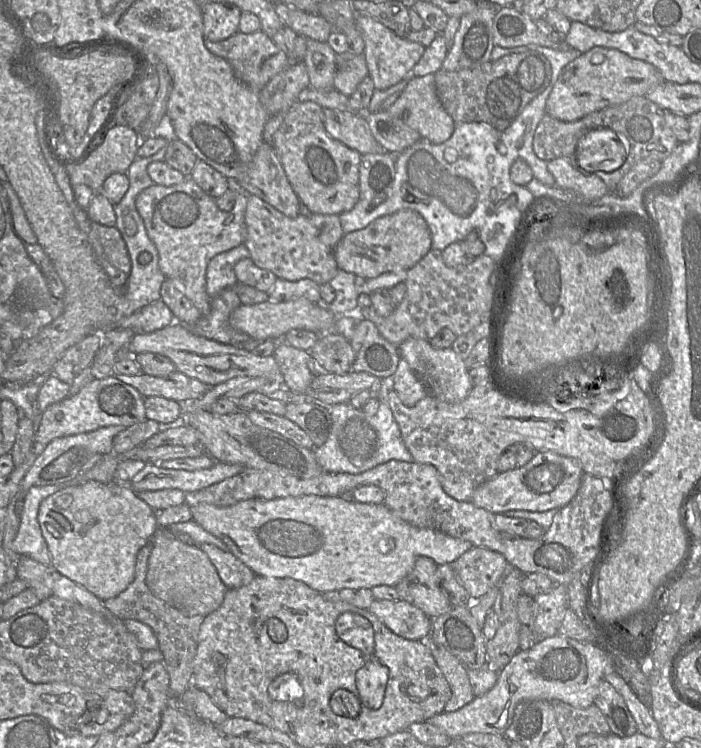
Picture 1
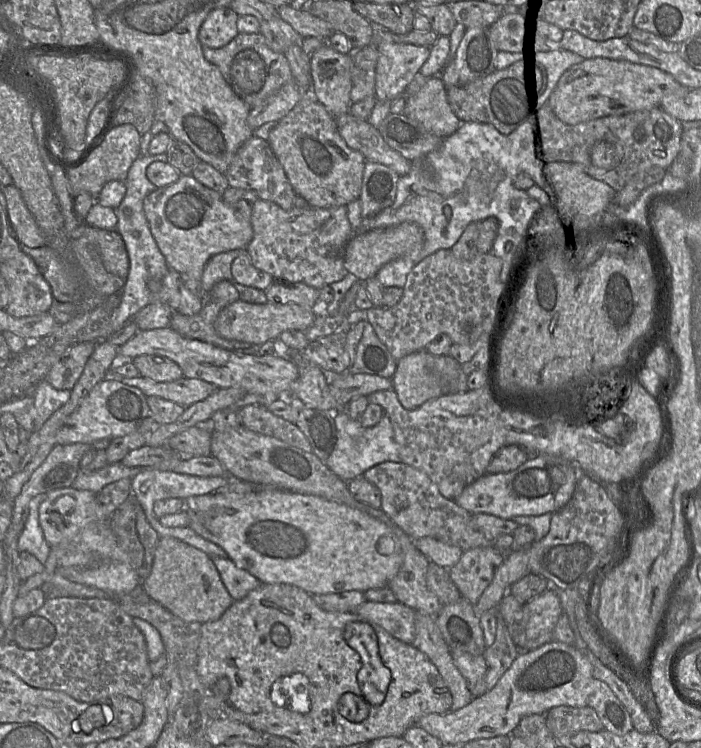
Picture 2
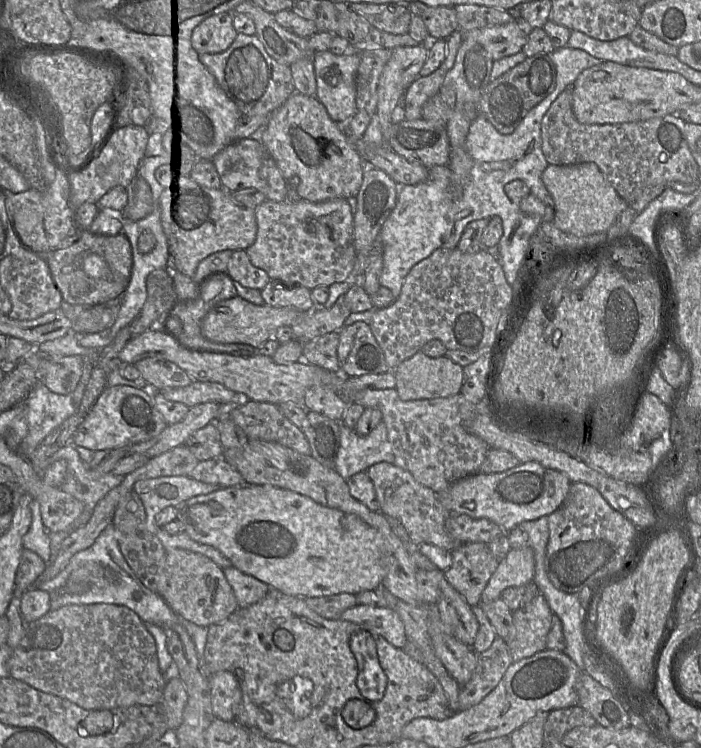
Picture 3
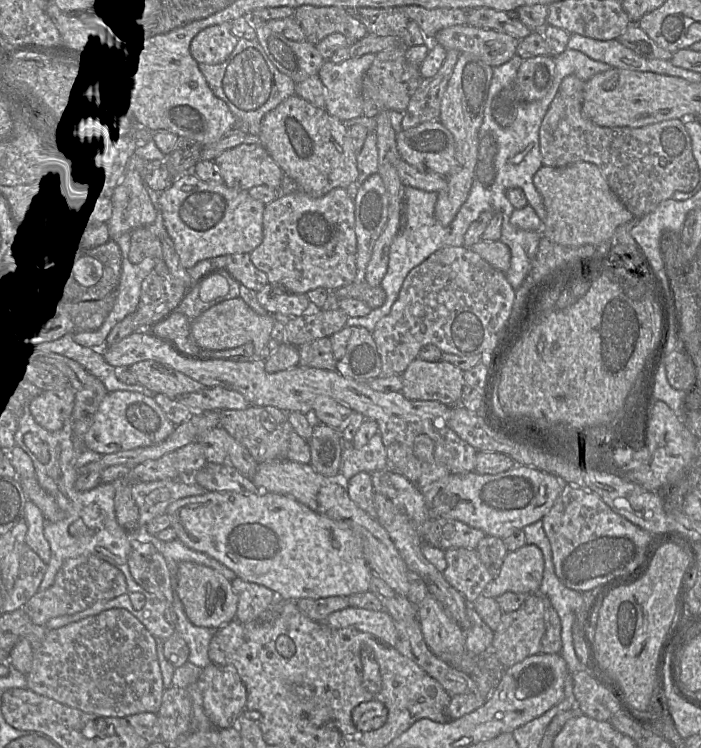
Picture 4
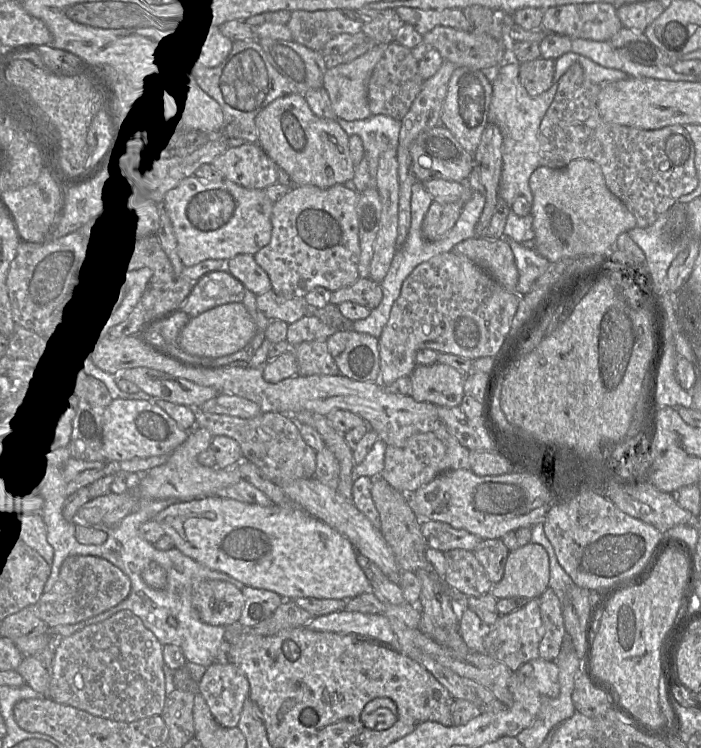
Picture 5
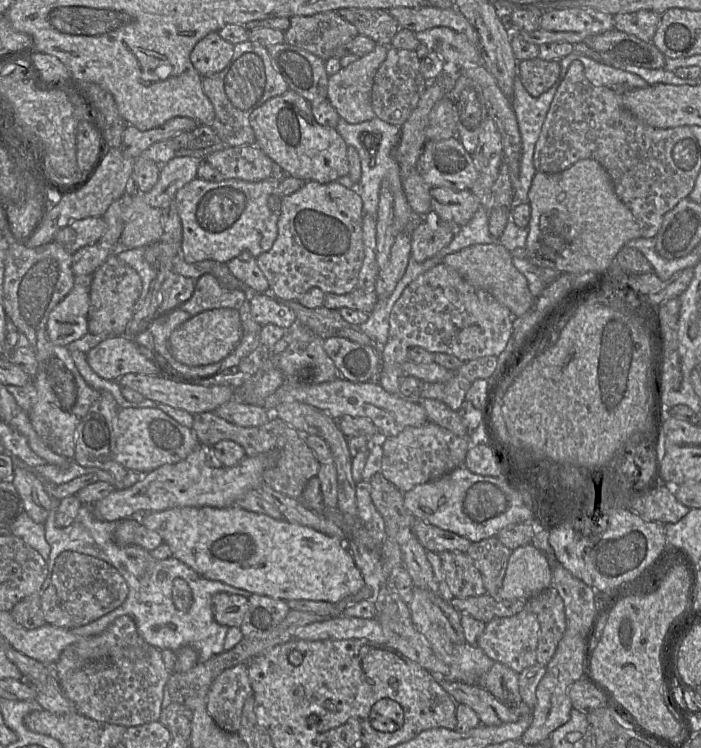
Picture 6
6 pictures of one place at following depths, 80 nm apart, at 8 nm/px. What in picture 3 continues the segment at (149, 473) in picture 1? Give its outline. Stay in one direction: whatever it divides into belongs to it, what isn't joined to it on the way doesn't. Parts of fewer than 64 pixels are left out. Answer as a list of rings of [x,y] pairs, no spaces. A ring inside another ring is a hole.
[[[167,476],[137,481],[132,491],[140,498],[146,513],[146,525],[156,532],[153,518],[163,509],[178,507],[186,500],[220,489],[217,485],[197,481],[190,476]]]

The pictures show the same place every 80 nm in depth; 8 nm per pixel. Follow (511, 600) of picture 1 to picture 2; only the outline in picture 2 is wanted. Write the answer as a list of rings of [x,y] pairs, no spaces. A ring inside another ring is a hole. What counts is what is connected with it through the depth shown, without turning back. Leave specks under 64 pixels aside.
[[[497,614],[496,636],[494,643],[483,653],[487,671],[471,690],[473,698],[480,697],[490,691],[510,668],[520,651],[512,640],[503,618]]]

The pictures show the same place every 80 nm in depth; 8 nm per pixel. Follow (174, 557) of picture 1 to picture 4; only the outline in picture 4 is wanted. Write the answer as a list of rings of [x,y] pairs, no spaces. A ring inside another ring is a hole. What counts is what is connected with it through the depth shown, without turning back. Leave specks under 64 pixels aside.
[[[181,562],[175,577],[174,590],[188,619],[196,626],[220,628],[236,619],[238,596],[231,582],[210,567],[194,562]]]

